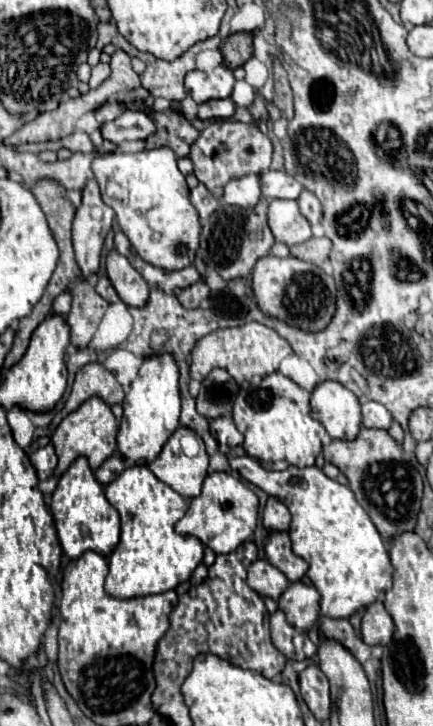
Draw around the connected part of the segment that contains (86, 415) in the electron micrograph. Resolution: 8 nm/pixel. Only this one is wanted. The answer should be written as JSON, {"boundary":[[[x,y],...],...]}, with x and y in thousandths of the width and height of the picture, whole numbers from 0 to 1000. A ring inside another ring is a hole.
{"boundary":[[[208,547],[199,555],[189,555],[189,561],[180,561],[157,574],[148,574],[143,583],[129,588],[129,594],[120,596],[120,610],[134,627],[134,640],[125,646],[125,654],[139,657],[176,629],[199,629],[208,646],[222,649],[249,629],[263,627],[268,596],[273,596],[273,583],[254,566],[254,558],[245,558],[226,547]]]}

